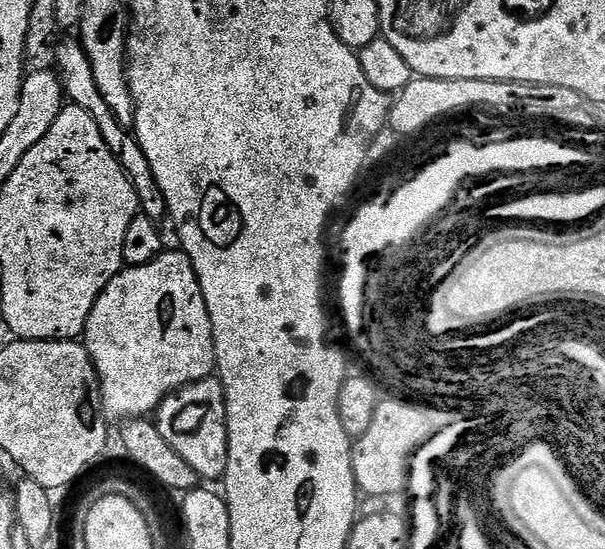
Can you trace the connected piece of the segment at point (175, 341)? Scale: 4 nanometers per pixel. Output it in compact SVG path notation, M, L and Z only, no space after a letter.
M164 250L153 262L142 264L136 268L127 266L119 275L115 276L105 286L105 290L97 298L93 310L87 319L87 325L81 337L81 343L87 349L89 358L92 359L93 366L100 378L100 386L103 391L103 402L106 411L112 416L123 416L122 418L147 418L158 409L163 403L163 399L170 393L176 392L178 388L183 388L187 384L192 384L198 380L208 379L216 371L215 367L215 339L213 338L213 326L209 318L209 310L205 306L205 294L201 294L201 282L195 273L193 262L182 252L182 250Z

